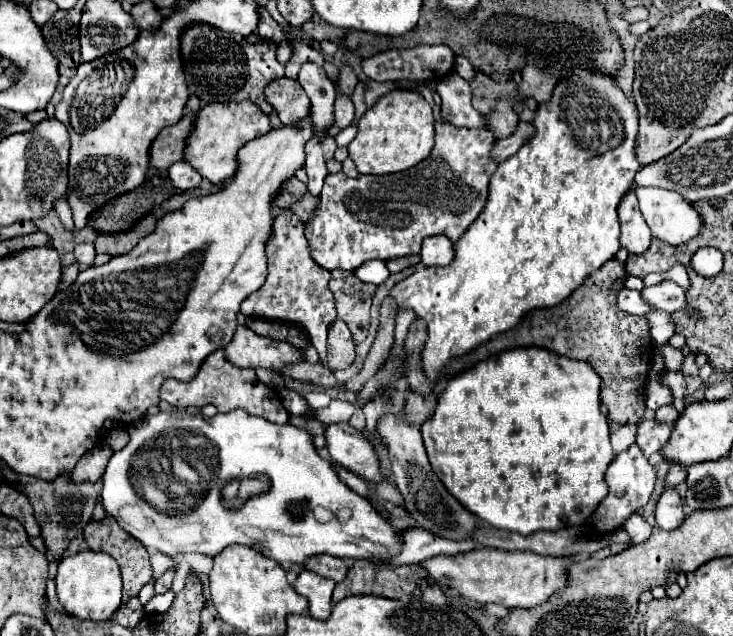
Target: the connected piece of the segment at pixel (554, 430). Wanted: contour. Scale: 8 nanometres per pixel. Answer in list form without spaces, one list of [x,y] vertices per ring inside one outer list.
[[[534,346],[506,350],[452,376],[438,396],[434,416],[420,430],[432,470],[446,490],[494,528],[520,534],[576,524],[582,528],[608,494],[604,474],[614,452],[608,438],[608,420],[600,412],[600,376],[590,362],[564,358]]]

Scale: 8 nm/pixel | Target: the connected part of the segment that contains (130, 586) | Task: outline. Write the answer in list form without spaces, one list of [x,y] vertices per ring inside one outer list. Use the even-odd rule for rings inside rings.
[[[106,516],[106,518],[102,518],[102,520],[92,520],[92,522],[84,528],[84,538],[86,538],[90,550],[94,550],[94,552],[100,552],[100,550],[102,550],[102,552],[110,554],[110,556],[120,564],[123,580],[122,604],[126,604],[130,598],[138,596],[140,588],[146,586],[146,584],[152,580],[152,566],[150,566],[150,560],[148,560],[148,552],[144,550],[144,546],[140,546],[140,542],[136,542],[136,538],[132,538],[128,532],[120,530],[116,518]],[[102,528],[116,528],[116,530],[102,532]]]

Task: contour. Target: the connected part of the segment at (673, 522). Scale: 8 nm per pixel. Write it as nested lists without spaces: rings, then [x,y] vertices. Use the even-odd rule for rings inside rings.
[[[666,488],[654,510],[656,524],[662,530],[676,530],[684,522],[684,516],[686,514],[684,514],[684,504],[680,494],[674,488]]]

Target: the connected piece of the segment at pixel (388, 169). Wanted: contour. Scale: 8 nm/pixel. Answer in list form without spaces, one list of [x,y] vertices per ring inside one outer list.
[[[392,90],[358,120],[358,136],[350,142],[348,152],[360,174],[392,174],[416,166],[428,158],[432,148],[434,118],[430,104],[418,92]]]

